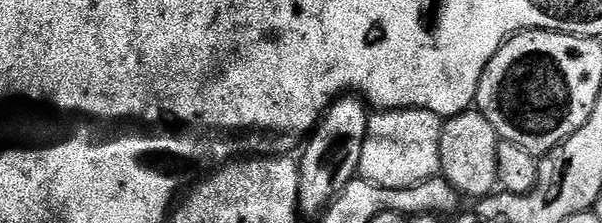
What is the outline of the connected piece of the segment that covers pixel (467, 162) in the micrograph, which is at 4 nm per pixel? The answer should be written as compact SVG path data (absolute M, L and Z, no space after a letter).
M472 107L464 113L458 113L443 121L443 130L439 136L439 173L464 198L478 199L489 197L496 192L497 179L497 147L501 138L480 113L478 108Z

